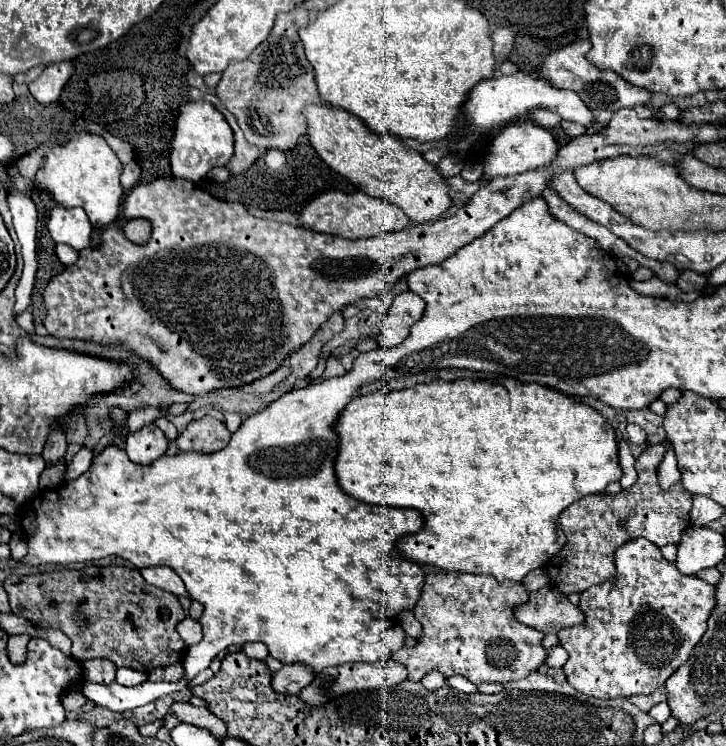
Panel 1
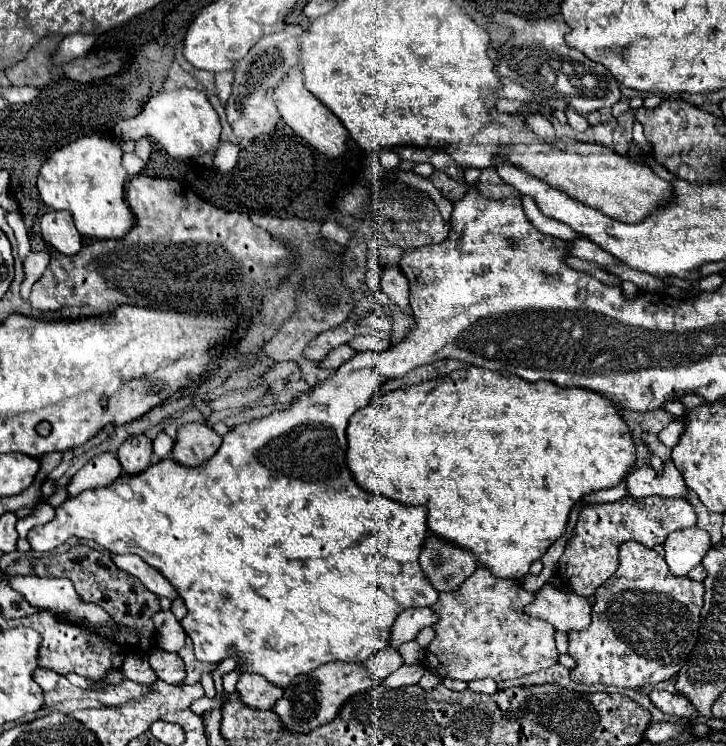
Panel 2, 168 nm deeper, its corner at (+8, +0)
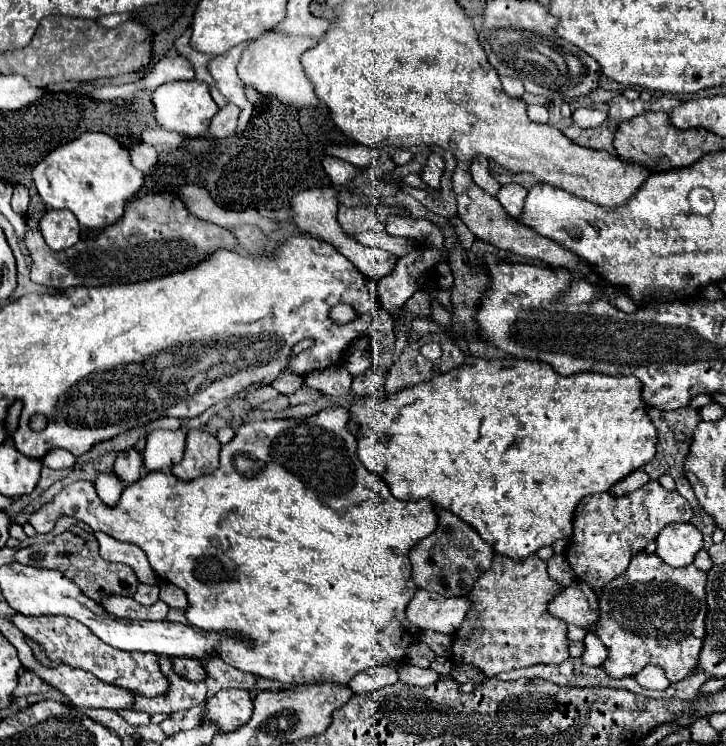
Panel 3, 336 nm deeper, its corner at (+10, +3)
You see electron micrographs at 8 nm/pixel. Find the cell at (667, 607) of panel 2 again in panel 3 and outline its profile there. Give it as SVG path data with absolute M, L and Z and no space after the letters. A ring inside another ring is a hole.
M638 552L628 570L608 582L600 592L600 620L596 624L596 634L600 640L608 646L608 658L604 662L604 670L612 678L626 678L634 676L638 670L642 670L648 664L662 666L666 672L666 678L670 682L680 682L688 678L696 670L696 662L700 656L700 646L704 644L704 618L708 612L706 604L706 572L692 566L672 568L656 554Z

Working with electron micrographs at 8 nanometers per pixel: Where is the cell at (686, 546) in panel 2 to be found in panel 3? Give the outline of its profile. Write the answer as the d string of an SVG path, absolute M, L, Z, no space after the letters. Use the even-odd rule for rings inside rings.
M690 522L668 524L656 538L656 556L660 556L666 564L674 568L692 564L700 548L702 548L702 534Z

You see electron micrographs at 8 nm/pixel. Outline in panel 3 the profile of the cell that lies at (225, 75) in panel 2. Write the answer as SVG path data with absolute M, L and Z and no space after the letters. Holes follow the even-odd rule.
M270 28L266 30L266 34L252 40L250 46L242 52L242 58L238 64L238 76L244 84L254 86L262 94L274 94L282 102L290 102L298 106L316 106L318 100L314 94L314 86L308 80L304 66L300 62L300 56L306 50L310 50L316 42L318 40L310 36L292 36L292 34L282 34Z

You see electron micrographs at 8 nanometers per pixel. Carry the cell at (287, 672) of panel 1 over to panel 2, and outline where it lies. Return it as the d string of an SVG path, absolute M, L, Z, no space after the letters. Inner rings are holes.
M242 673L236 691L242 701L254 709L272 709L282 697L282 689L278 685L270 685L270 681L258 677L256 673Z

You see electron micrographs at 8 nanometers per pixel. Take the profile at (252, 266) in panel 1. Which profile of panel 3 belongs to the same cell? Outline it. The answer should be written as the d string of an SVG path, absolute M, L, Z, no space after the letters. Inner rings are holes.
M170 192L146 194L132 200L126 206L126 214L116 224L108 226L94 240L80 240L68 250L54 252L46 246L38 230L26 230L26 248L30 252L30 278L36 284L64 290L70 286L102 286L102 284L126 284L148 278L166 276L176 270L184 270L206 258L216 248L238 248L230 230L212 222L194 218L178 196Z

